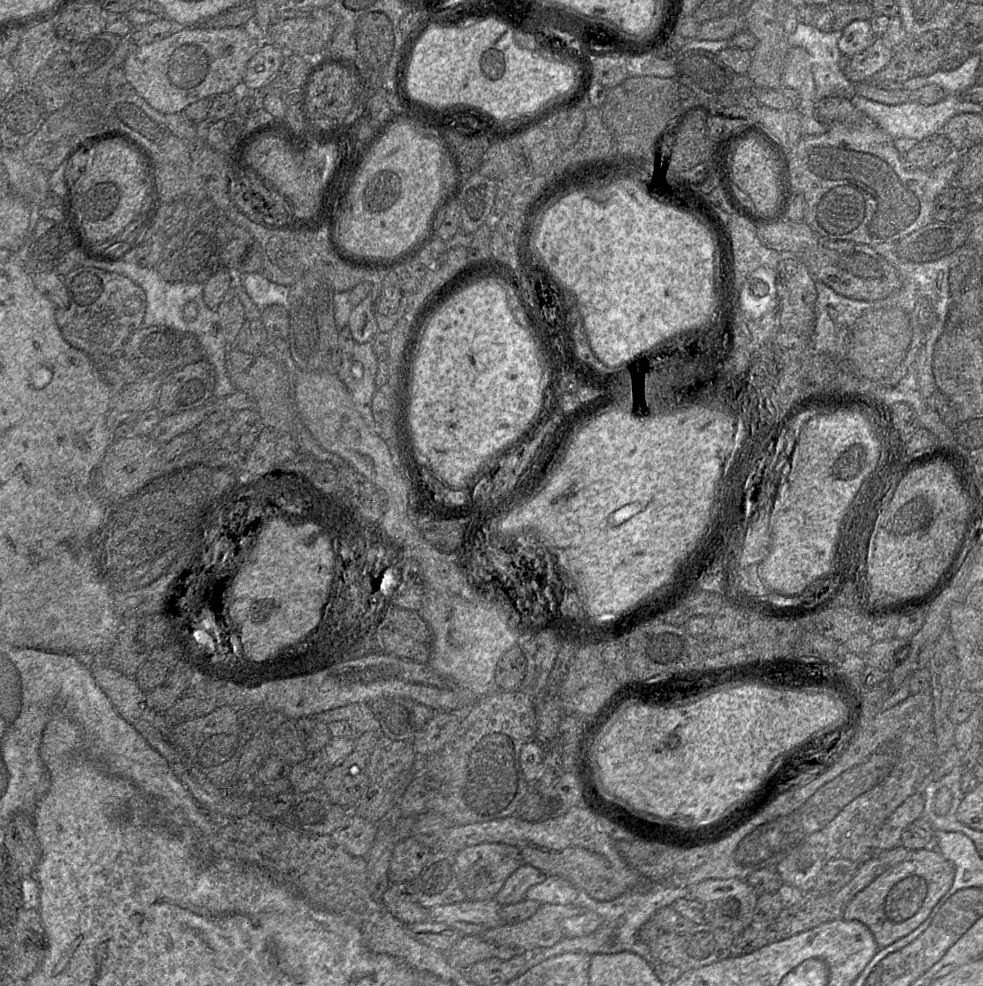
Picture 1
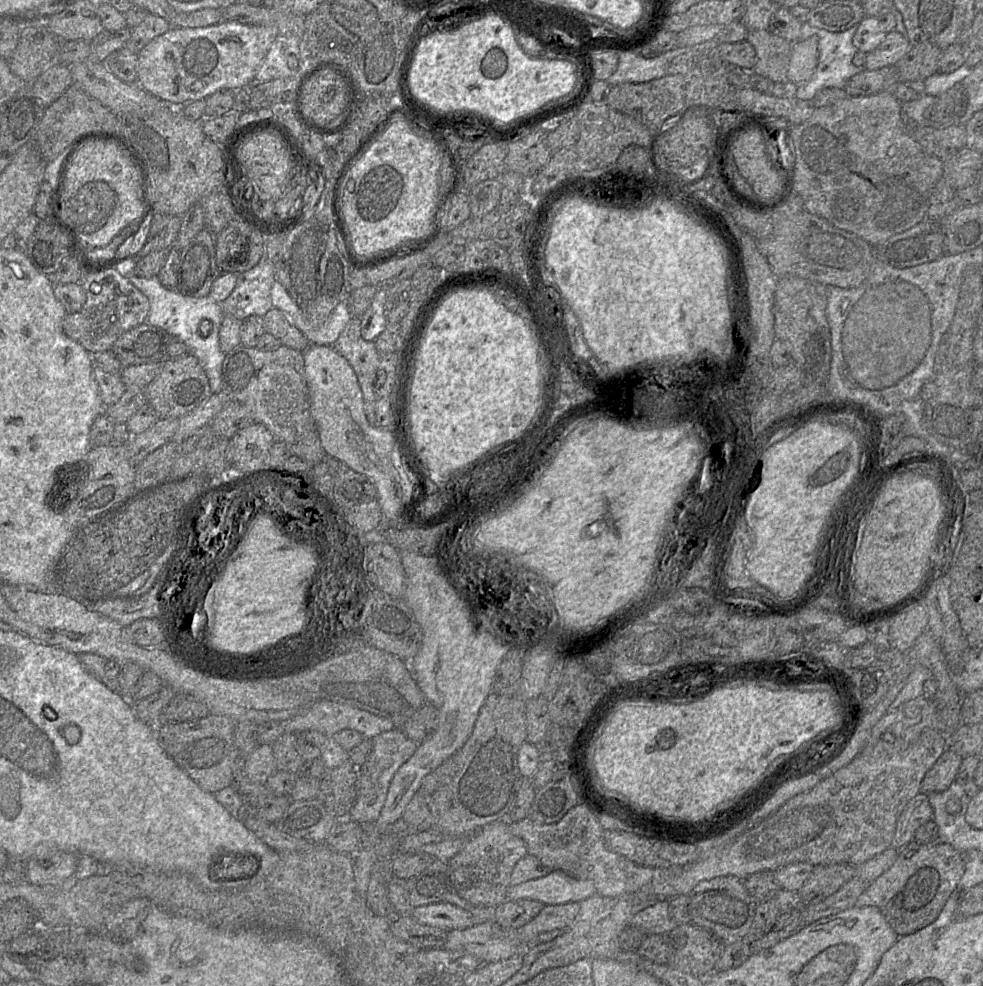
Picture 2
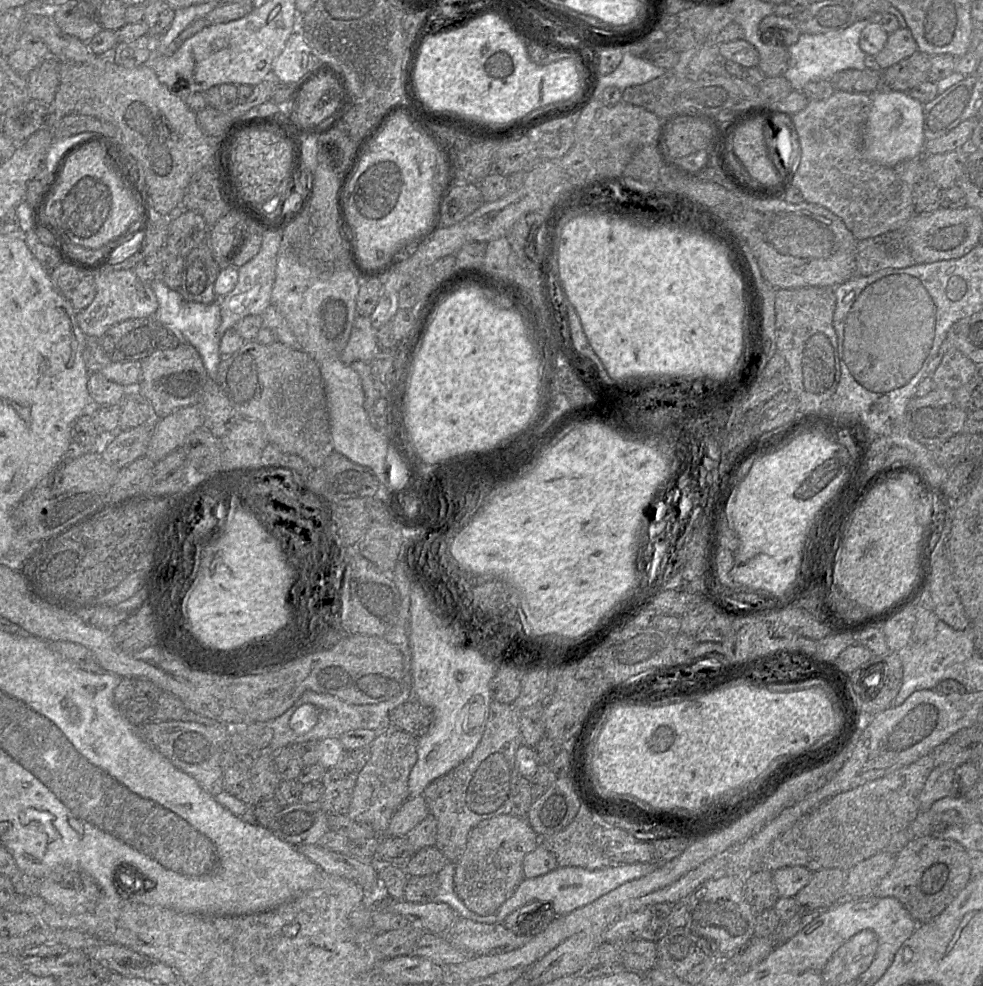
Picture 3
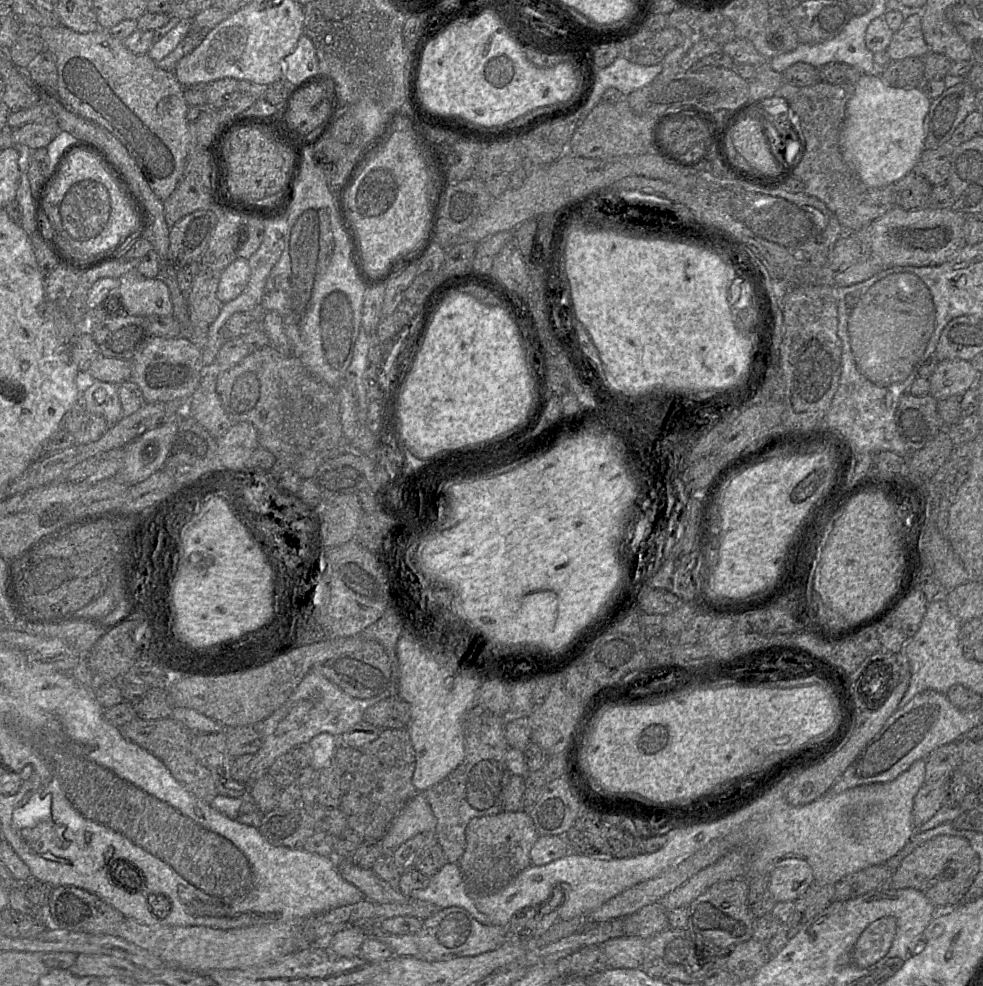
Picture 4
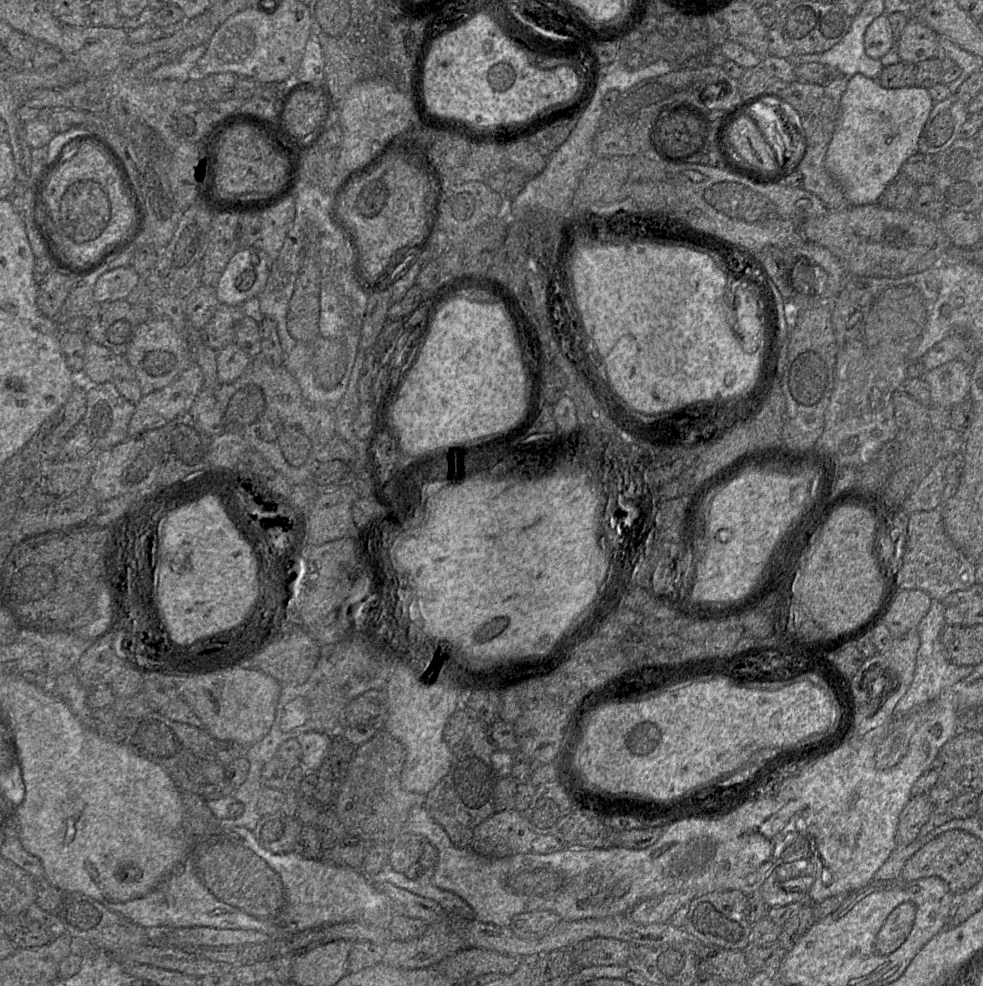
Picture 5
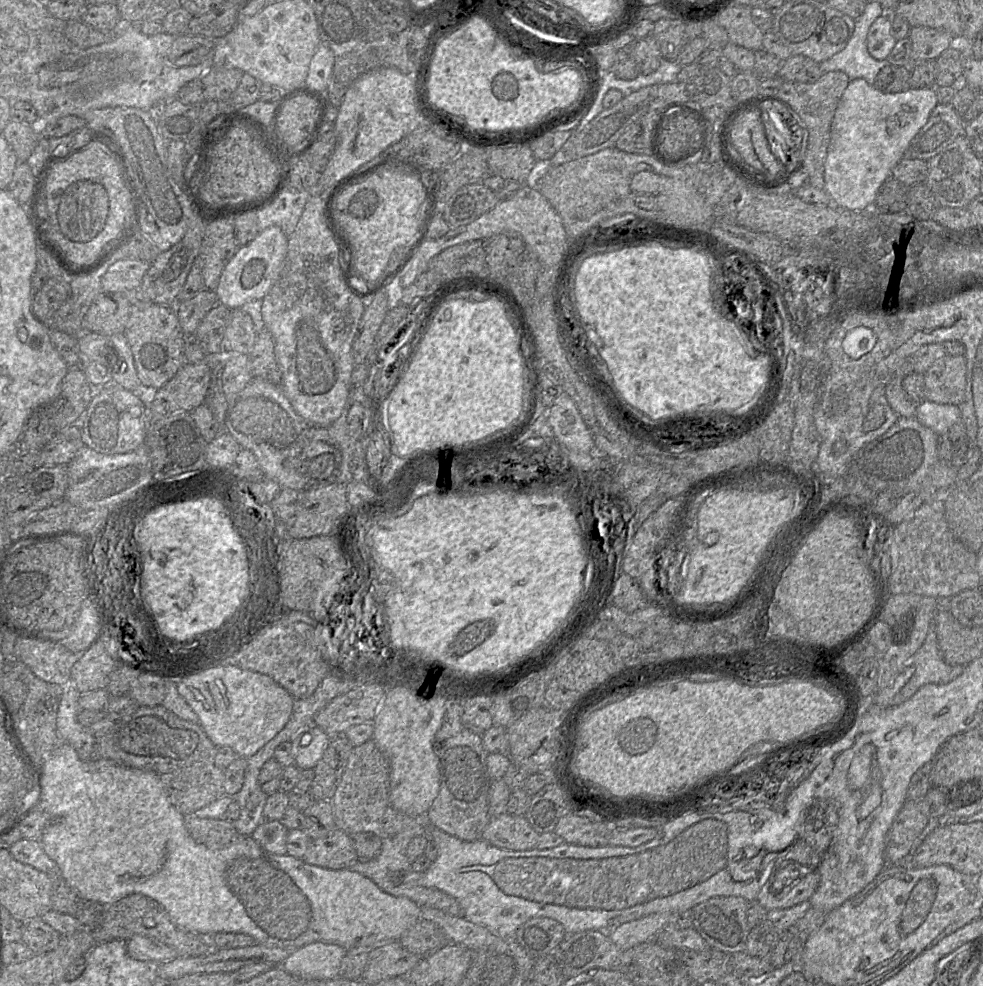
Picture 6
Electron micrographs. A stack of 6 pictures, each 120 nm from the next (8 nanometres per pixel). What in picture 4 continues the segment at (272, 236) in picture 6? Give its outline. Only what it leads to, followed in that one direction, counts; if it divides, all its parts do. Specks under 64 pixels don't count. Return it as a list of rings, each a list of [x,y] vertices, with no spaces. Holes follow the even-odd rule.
[[[237,257],[222,272],[217,286],[217,297],[223,304],[235,299],[250,278],[248,259]]]

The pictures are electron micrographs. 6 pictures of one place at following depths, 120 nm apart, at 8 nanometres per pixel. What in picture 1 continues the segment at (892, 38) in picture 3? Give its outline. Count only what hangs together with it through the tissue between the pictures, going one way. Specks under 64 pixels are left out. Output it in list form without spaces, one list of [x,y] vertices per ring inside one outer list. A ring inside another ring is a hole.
[[[876,37],[871,46],[851,57],[844,73],[854,84],[869,81],[889,63],[893,54],[894,50],[886,46],[883,38]]]

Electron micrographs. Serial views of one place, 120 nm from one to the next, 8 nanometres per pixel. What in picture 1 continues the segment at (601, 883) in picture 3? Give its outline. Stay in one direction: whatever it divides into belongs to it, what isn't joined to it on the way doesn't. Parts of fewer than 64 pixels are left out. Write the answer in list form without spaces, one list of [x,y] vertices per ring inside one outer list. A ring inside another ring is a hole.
[[[553,875],[544,882],[536,884],[526,892],[526,899],[536,900],[541,904],[573,904],[578,896],[578,889],[566,878]]]

